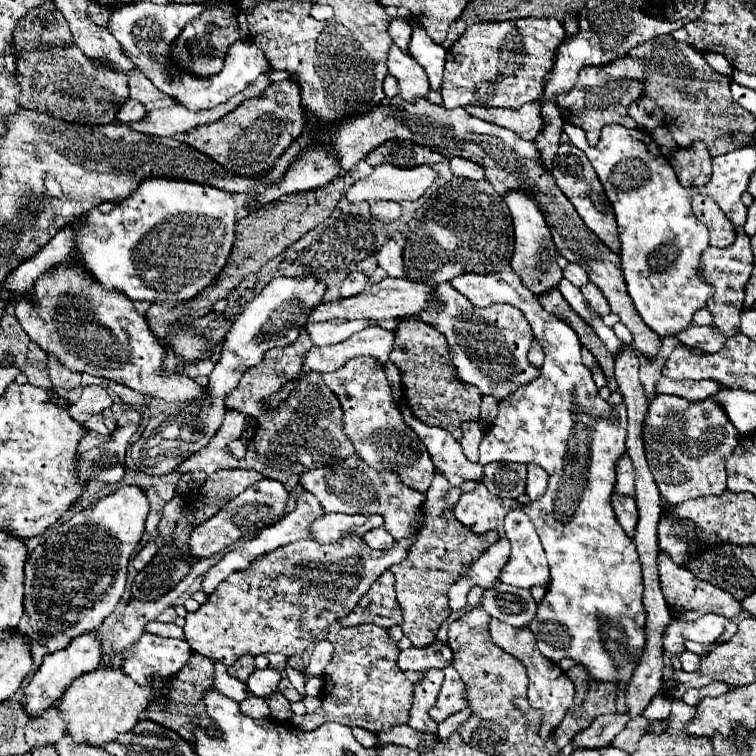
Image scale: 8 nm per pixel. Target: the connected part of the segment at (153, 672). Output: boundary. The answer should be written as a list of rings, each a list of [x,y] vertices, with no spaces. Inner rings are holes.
[[[144,633],[124,655],[124,671],[136,683],[150,683],[156,697],[164,697],[164,681],[178,673],[180,665],[188,661],[192,649],[182,639],[164,639]]]

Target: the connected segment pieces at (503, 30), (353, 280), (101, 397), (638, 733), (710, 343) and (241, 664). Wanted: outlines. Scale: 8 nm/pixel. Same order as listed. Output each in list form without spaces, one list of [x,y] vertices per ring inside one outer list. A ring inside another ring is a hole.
[[[514,19],[476,23],[448,49],[444,81],[440,87],[442,107],[456,109],[466,105],[518,109],[538,101],[544,89],[544,77],[554,65],[554,51],[566,37],[556,19]]]
[[[362,271],[358,273],[350,273],[344,281],[342,281],[342,287],[340,287],[340,297],[354,297],[358,293],[362,293],[370,283],[370,277]]]
[[[88,385],[84,387],[80,399],[70,405],[70,415],[78,423],[86,423],[94,413],[100,413],[112,405],[108,391],[102,385]]]
[[[644,716],[630,721],[627,726],[615,737],[612,746],[620,748],[628,753],[636,750],[640,737],[648,733],[651,721]]]
[[[690,325],[688,331],[682,331],[682,335],[678,335],[678,339],[686,347],[700,349],[704,353],[720,351],[722,343],[726,341],[726,337],[716,327],[696,327],[696,325]]]
[[[244,655],[242,661],[236,661],[232,665],[232,677],[236,677],[238,681],[246,681],[254,669],[256,669],[254,657],[252,655]]]

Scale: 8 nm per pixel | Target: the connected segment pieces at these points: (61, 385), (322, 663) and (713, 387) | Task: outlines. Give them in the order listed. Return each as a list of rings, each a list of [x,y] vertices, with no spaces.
[[[48,357],[48,373],[56,389],[74,389],[80,385],[82,378],[81,373],[68,371],[54,357]]]
[[[318,641],[314,651],[312,651],[312,657],[310,657],[310,663],[304,671],[304,679],[312,679],[312,677],[322,677],[324,675],[324,669],[326,665],[330,663],[332,659],[332,653],[334,653],[334,647],[330,641]]]
[[[662,377],[656,385],[656,393],[670,393],[684,397],[688,401],[702,401],[708,395],[714,395],[722,391],[722,383],[714,383],[714,379],[702,379],[702,381],[676,381],[670,377]]]

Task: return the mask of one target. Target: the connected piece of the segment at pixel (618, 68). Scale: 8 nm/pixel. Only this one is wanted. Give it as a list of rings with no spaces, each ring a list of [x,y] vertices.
[[[622,57],[622,59],[616,59],[616,61],[612,61],[608,65],[600,65],[600,67],[586,67],[580,71],[574,89],[558,95],[562,119],[566,123],[582,127],[586,131],[590,145],[598,143],[600,131],[604,125],[618,123],[626,128],[637,128],[636,122],[628,115],[626,109],[628,109],[628,103],[638,99],[638,95],[642,91],[642,83],[644,83],[644,65],[642,65],[642,61],[632,59],[632,57]]]

